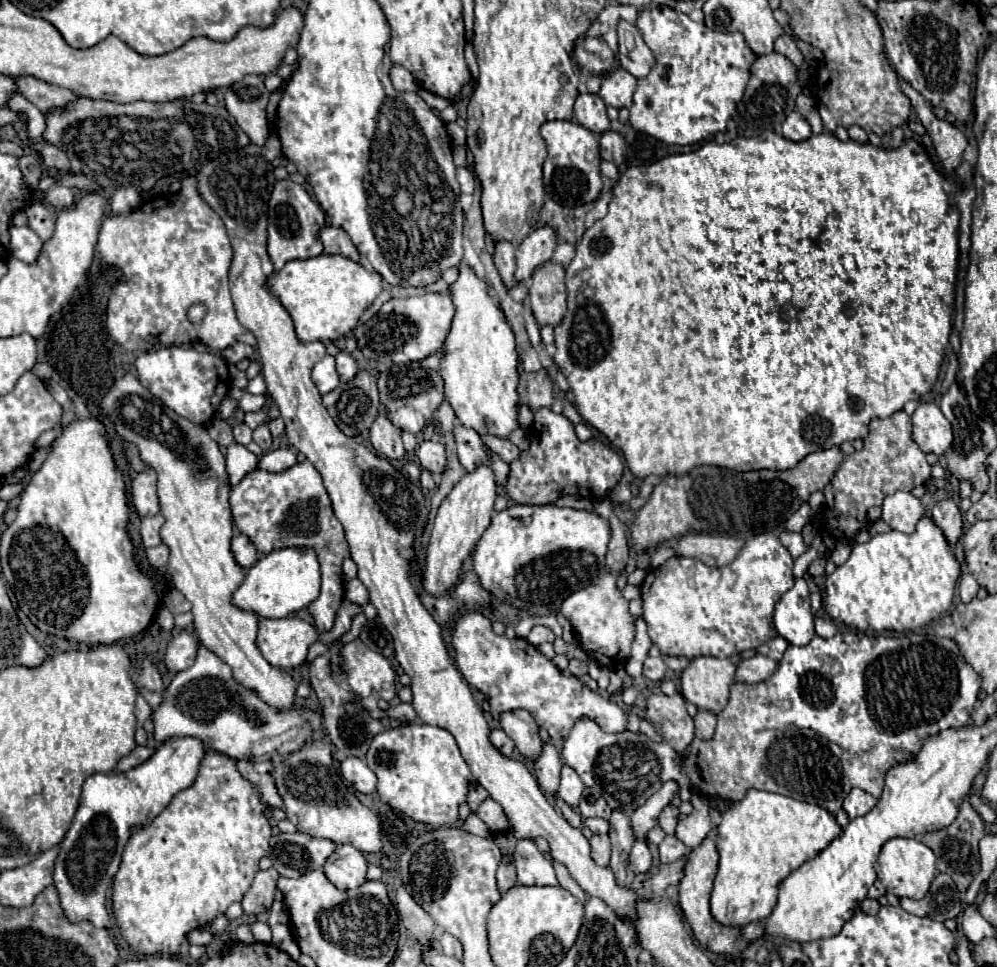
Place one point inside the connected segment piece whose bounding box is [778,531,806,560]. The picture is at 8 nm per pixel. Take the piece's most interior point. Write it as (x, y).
(794, 543)

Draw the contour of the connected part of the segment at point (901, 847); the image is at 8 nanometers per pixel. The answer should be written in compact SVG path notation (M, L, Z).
M894 837L884 843L882 853L877 858L876 873L888 893L894 893L896 897L922 899L928 893L932 879L936 877L936 857L930 847L926 847L918 839Z

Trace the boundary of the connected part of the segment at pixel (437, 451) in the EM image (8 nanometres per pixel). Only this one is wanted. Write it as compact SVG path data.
M422 441L418 445L418 459L422 469L428 469L434 477L446 471L446 449L436 441Z

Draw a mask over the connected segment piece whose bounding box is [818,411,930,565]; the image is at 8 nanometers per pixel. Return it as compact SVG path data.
M896 411L888 419L872 419L870 433L864 439L864 449L846 455L838 471L834 473L830 481L834 487L834 505L820 511L822 523L818 525L822 533L836 539L836 545L828 557L830 561L834 561L834 565L842 565L844 561L848 561L850 551L856 545L856 535L868 529L870 521L866 517L866 509L882 505L884 497L894 495L896 491L910 491L930 477L930 463L912 441L910 433L912 423L904 411Z

